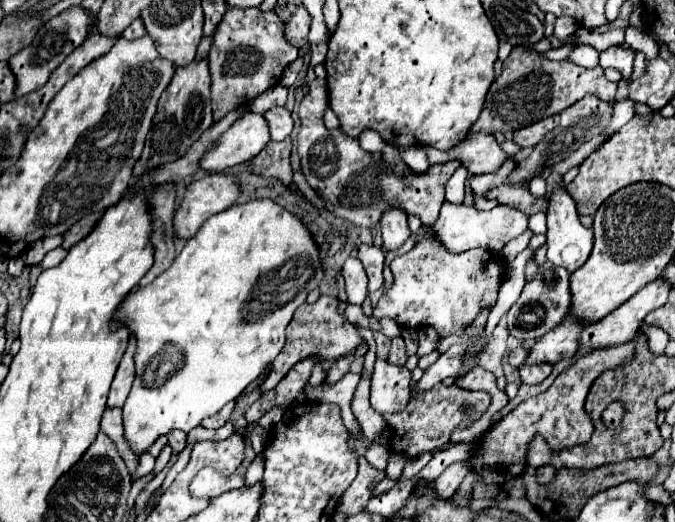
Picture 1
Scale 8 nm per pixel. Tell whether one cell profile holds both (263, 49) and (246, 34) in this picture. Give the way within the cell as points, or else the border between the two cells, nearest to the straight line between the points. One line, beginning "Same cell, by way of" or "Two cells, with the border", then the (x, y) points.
Same cell, by way of (262, 33)

